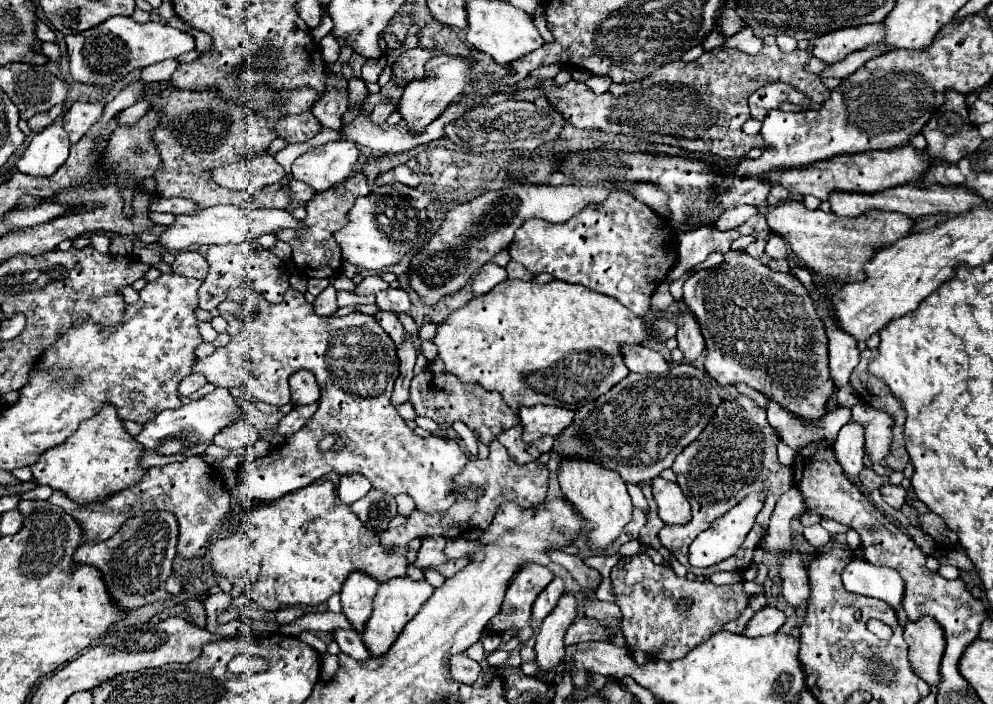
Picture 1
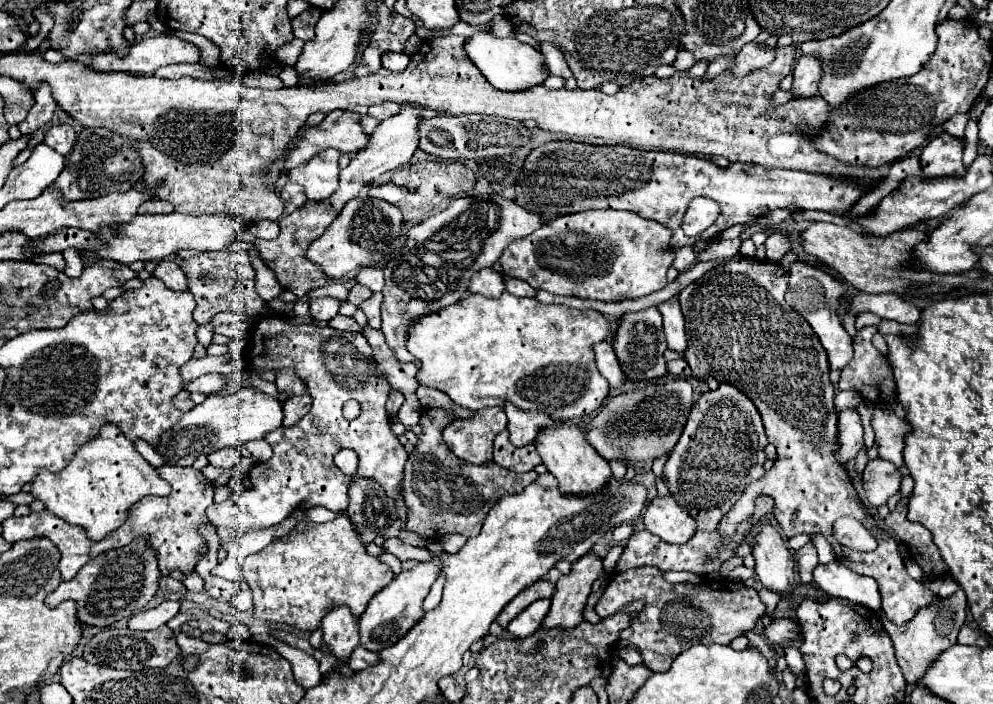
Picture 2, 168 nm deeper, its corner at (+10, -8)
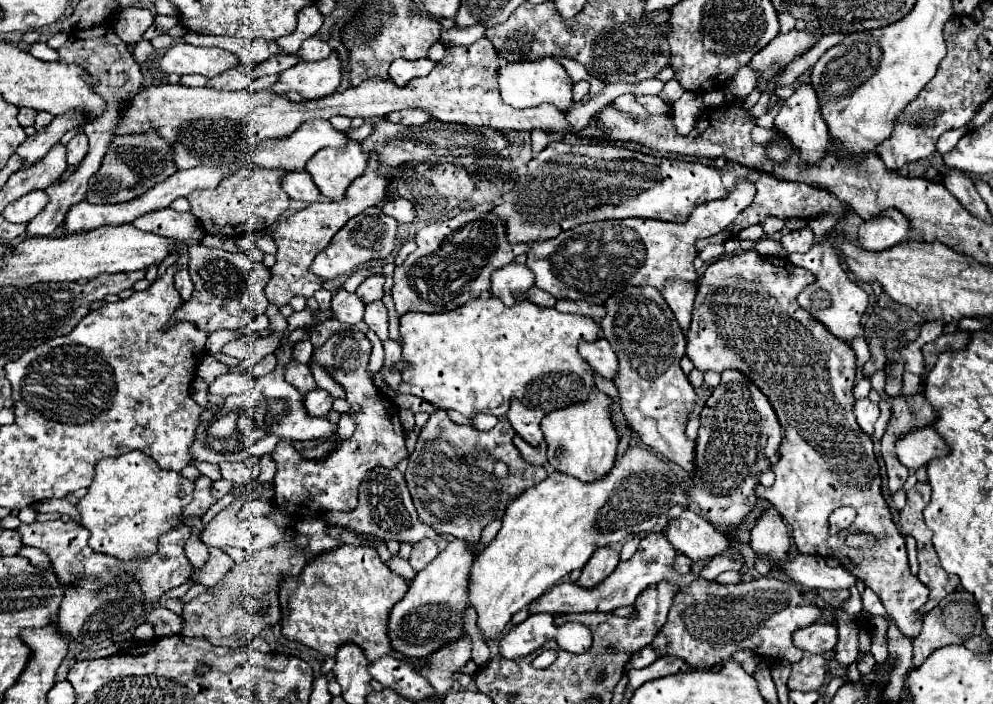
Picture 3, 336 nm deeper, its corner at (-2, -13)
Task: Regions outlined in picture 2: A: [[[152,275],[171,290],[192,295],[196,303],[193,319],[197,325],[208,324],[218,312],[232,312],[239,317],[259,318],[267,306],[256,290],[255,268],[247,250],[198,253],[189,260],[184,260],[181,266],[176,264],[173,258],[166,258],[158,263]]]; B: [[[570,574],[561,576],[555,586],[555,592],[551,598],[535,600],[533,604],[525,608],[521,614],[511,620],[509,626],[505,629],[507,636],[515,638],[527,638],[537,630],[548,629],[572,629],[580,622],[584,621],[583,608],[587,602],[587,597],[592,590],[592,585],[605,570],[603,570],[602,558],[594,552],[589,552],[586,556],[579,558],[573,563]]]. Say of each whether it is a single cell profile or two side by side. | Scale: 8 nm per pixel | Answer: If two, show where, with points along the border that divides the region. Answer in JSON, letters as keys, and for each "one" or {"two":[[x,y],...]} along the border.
{"A":{"two":[[181,266],[186,278],[187,292]]},"B":{"two":[[550,598],[549,609],[540,623],[540,628]]}}

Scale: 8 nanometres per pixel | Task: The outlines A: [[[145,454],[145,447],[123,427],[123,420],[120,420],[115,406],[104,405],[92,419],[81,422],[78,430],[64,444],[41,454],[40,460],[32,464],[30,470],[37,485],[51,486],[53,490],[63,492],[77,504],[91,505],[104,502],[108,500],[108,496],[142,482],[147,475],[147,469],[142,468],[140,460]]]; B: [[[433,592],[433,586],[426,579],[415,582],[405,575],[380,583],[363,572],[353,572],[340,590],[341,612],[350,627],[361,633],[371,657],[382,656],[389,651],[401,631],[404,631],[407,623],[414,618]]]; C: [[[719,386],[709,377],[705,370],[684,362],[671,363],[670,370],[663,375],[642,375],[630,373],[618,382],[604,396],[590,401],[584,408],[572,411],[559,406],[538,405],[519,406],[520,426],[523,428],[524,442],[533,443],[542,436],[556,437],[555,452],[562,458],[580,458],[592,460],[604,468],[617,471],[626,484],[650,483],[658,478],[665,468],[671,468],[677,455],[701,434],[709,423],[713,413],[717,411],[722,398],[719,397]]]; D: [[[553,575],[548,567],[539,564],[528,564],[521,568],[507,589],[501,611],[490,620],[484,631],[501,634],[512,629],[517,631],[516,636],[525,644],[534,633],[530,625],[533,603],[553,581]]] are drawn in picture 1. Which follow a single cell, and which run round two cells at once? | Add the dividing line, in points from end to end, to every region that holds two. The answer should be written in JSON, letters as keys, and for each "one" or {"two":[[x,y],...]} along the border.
{"A":"one","B":{"two":[[380,583],[372,599],[370,616],[361,632]]},"C":{"two":[[575,411],[568,426],[555,436]]},"D":"one"}

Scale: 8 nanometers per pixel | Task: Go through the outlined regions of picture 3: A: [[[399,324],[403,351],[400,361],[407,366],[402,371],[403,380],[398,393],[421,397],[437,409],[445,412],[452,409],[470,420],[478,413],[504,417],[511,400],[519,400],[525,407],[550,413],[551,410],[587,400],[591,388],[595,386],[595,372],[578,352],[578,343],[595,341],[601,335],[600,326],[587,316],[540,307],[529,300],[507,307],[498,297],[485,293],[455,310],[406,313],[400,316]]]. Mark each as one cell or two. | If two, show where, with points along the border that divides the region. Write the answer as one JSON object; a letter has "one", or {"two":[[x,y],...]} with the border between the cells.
{"A":"one"}

